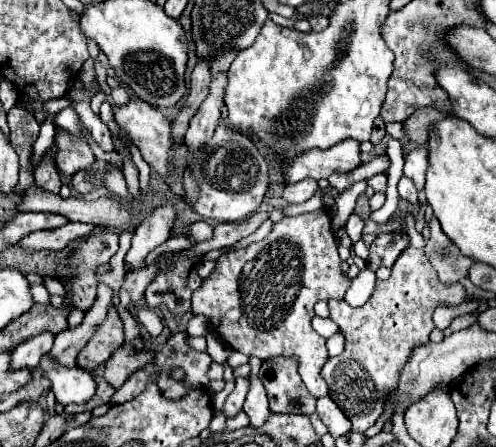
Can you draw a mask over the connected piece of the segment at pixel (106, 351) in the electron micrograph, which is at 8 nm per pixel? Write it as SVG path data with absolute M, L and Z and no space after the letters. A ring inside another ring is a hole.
M108 309L106 319L96 327L94 337L84 345L84 349L78 353L76 365L84 371L92 371L108 357L112 357L112 351L116 351L124 343L124 331L122 331L122 321L118 317L116 309Z

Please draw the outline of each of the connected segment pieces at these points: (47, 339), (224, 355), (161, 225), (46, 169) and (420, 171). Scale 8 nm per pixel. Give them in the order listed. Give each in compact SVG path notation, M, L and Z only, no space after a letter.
M42 333L38 337L32 337L32 339L24 341L22 345L18 345L12 351L10 369L24 369L24 367L34 369L40 363L40 357L50 351L52 343L54 343L54 335L52 333Z
M213 333L206 335L207 349L206 352L210 355L213 362L219 364L225 364L232 349L224 344L217 336Z
M170 203L160 205L148 219L142 221L142 225L134 231L132 247L126 255L126 263L132 267L132 271L142 269L144 257L170 237L172 223L174 223L174 209Z
M42 161L38 167L36 167L36 173L34 173L34 185L40 187L42 191L48 191L48 193L58 193L60 191L60 175L56 171L56 165L54 161Z
M426 147L412 149L412 151L406 155L404 175L410 177L418 189L424 189L426 169L428 169L428 149L426 149Z

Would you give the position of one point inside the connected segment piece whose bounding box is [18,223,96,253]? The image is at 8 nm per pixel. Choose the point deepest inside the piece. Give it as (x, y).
(55, 239)

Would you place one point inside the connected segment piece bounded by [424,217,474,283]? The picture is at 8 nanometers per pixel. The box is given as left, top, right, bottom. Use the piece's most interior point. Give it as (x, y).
(451, 265)

